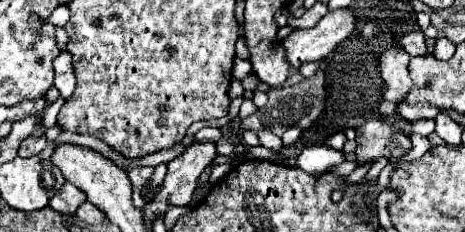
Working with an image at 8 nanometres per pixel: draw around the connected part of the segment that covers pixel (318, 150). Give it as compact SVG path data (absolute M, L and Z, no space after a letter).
M329 145L305 147L301 151L301 155L297 157L297 167L311 173L311 175L327 173L331 167L337 167L341 163L345 163L345 153L337 151Z

